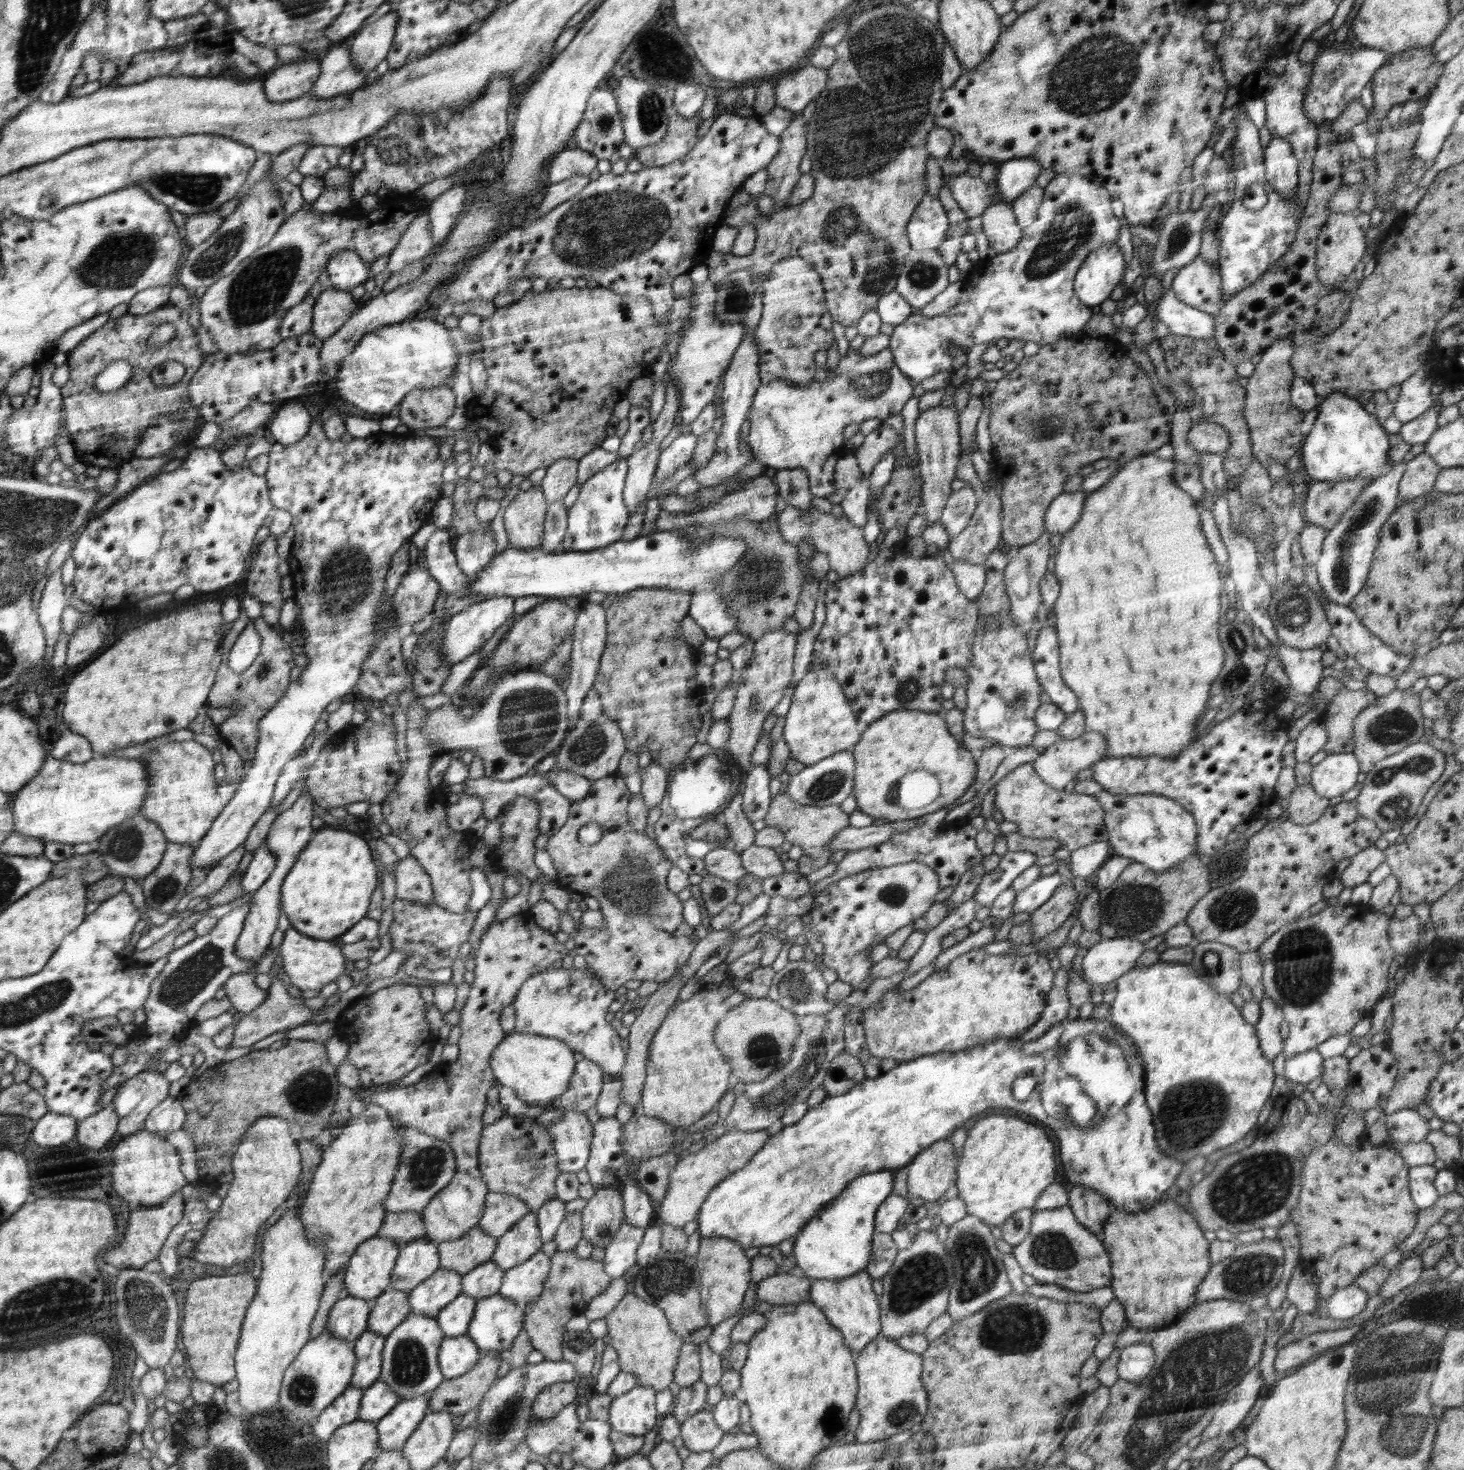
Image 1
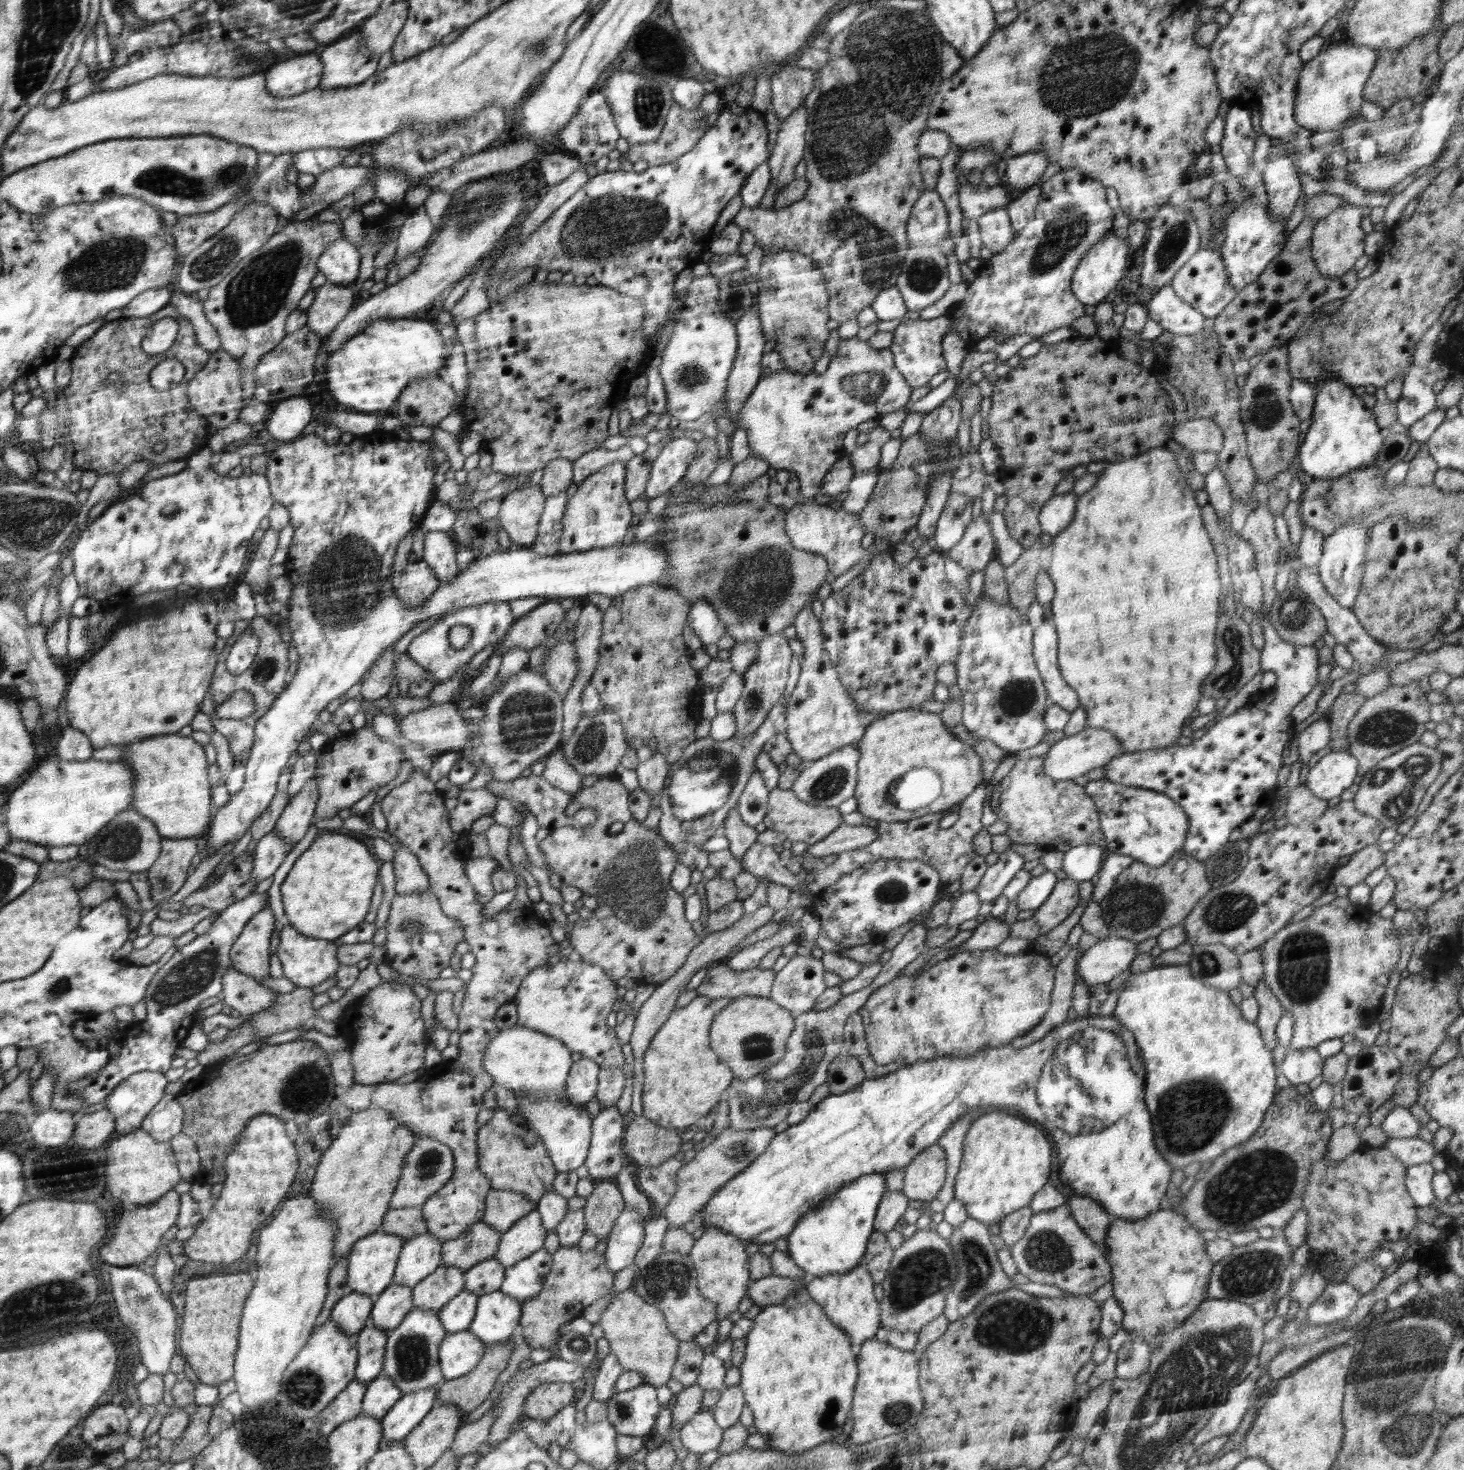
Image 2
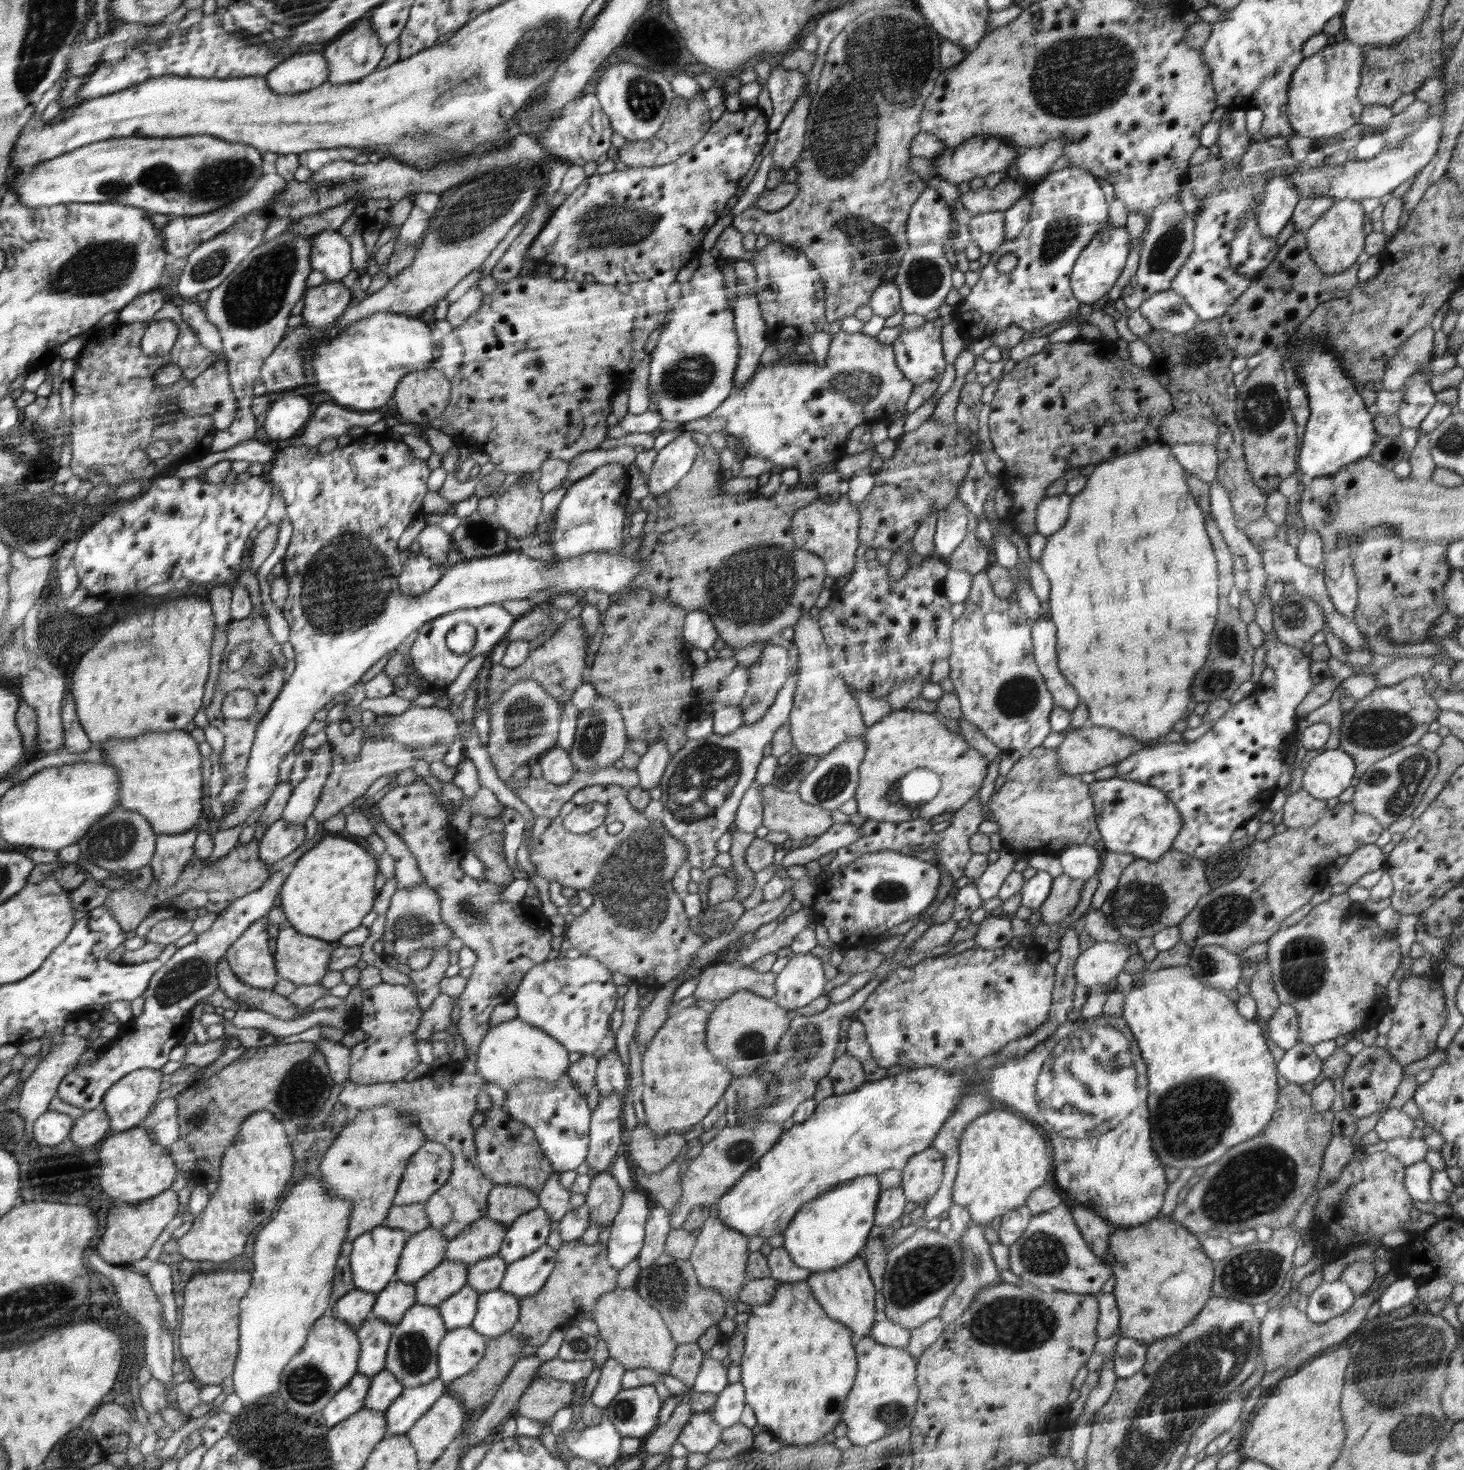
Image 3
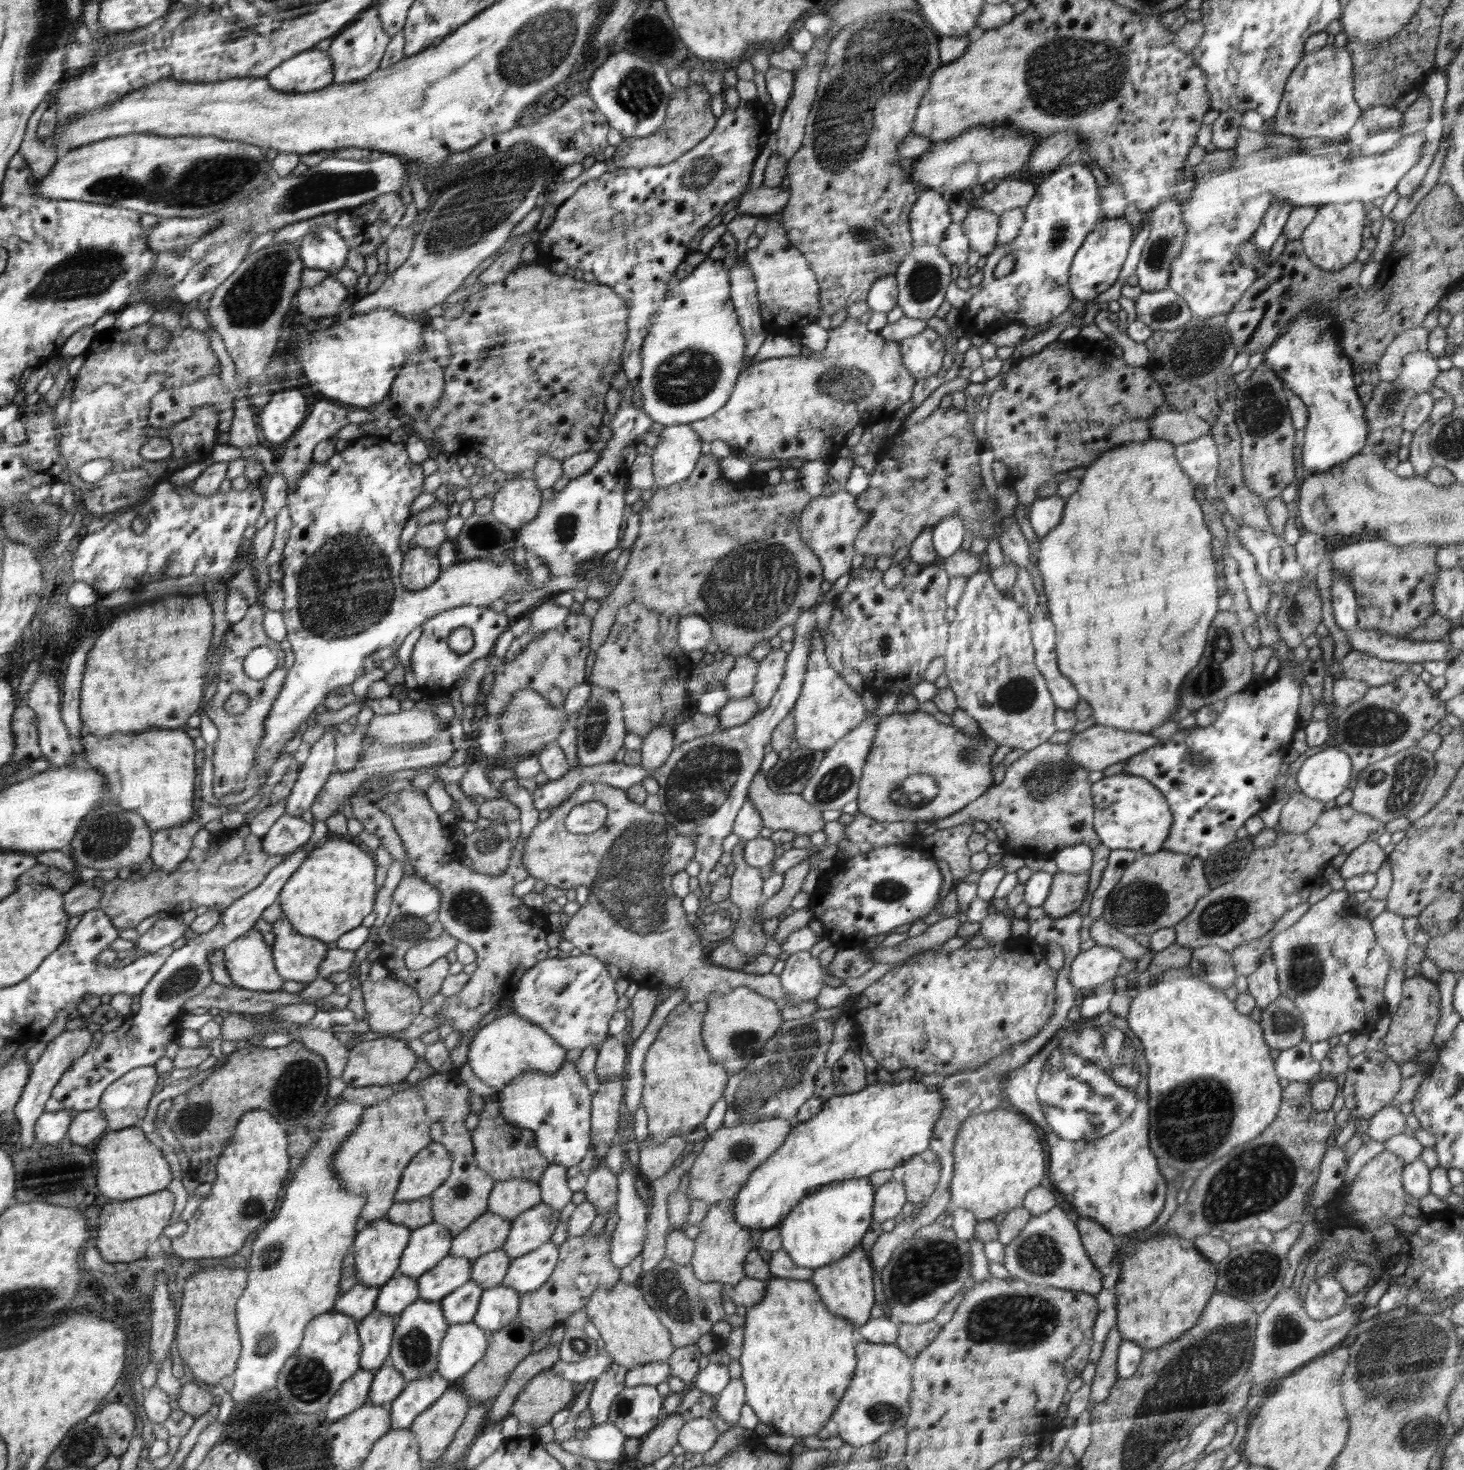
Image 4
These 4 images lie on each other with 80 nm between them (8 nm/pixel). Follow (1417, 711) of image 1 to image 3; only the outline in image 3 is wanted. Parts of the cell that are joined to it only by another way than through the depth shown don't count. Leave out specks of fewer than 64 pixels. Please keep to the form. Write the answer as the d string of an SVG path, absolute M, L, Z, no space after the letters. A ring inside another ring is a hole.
M1422 677L1405 678L1390 686L1376 687L1341 720L1338 749L1347 752L1356 763L1356 781L1374 764L1403 748L1418 744L1441 710L1430 691L1424 688Z

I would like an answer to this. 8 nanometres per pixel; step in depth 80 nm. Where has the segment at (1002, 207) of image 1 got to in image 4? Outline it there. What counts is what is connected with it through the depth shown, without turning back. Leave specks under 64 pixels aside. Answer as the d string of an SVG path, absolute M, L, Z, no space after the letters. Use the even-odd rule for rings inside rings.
M972 207L964 217L961 227L969 240L971 250L987 255L998 246L999 216L997 214Z

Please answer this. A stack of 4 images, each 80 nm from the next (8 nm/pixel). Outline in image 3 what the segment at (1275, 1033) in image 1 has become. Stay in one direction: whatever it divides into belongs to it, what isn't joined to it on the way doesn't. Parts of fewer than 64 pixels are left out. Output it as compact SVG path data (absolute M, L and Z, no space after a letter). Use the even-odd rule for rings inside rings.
M1262 962L1258 965L1255 975L1249 980L1250 996L1254 998L1257 1005L1257 1015L1262 1019L1262 1028L1264 1031L1268 1028L1266 1024L1274 1016L1276 1008L1280 1006L1278 995L1274 992L1272 982L1272 967L1268 962Z

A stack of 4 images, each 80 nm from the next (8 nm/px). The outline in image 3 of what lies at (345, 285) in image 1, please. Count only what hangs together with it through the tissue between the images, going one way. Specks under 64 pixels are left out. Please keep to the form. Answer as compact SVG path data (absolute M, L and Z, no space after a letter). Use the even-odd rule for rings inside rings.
M338 230L315 233L311 246L311 267L324 273L326 280L342 280L352 270L350 244Z

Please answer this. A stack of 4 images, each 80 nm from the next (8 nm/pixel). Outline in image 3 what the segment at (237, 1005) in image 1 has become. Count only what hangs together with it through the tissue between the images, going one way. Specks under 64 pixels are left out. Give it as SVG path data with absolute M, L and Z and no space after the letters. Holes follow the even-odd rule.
M225 957L219 960L218 979L219 989L236 1004L240 1004L242 1006L240 1010L260 1010L284 1021L298 1017L298 1010L286 997L274 993L272 989L256 988L238 980Z

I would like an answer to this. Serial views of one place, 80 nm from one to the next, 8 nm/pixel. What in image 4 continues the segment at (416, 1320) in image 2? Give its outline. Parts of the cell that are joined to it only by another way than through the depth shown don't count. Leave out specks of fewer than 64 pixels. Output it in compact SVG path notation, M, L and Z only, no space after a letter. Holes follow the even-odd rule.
M417 1299L410 1306L402 1310L397 1318L394 1340L391 1342L391 1352L388 1362L400 1371L407 1383L419 1380L420 1377L431 1376L437 1372L439 1349L442 1348L443 1338L450 1325L443 1315L443 1307L436 1301Z

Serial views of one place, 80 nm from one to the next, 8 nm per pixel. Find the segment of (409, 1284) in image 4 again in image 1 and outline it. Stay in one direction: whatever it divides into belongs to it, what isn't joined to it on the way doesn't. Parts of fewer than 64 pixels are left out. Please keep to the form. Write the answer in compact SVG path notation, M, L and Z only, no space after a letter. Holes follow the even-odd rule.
M390 1289L375 1299L375 1308L371 1310L370 1316L370 1329L376 1331L376 1334L388 1336L411 1313L408 1293Z

